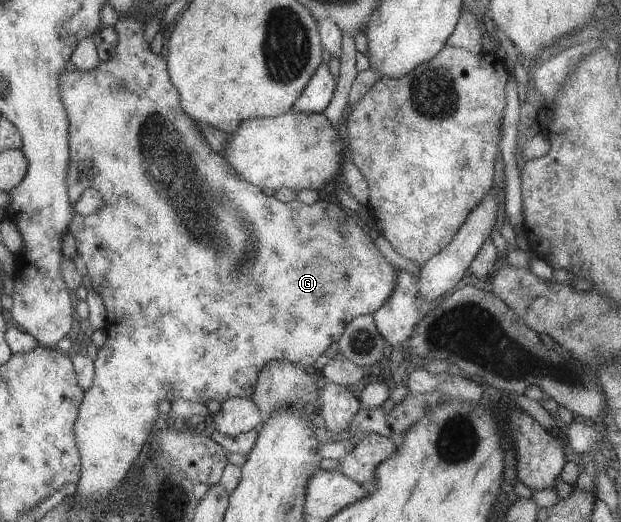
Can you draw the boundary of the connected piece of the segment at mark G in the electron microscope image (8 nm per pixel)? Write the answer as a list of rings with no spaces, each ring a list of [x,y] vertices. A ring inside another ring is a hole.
[[[120,16],[112,26],[117,39],[114,54],[108,60],[100,61],[94,68],[85,71],[78,69],[72,72],[60,71],[57,76],[57,89],[69,124],[66,182],[67,197],[72,206],[72,212],[67,224],[67,232],[75,240],[76,252],[82,258],[88,276],[92,276],[92,290],[104,302],[106,324],[108,324],[104,328],[105,343],[97,350],[93,360],[91,385],[84,391],[73,424],[80,457],[80,470],[79,479],[75,482],[75,493],[72,496],[81,505],[112,497],[109,492],[120,486],[128,470],[133,466],[134,460],[140,454],[144,440],[150,434],[150,428],[158,414],[157,406],[160,400],[173,403],[180,399],[204,405],[212,399],[219,403],[230,397],[250,399],[260,368],[272,359],[288,361],[305,370],[310,369],[316,358],[332,342],[337,342],[350,320],[358,315],[373,313],[385,301],[385,298],[392,292],[397,275],[396,268],[384,261],[380,252],[376,250],[376,246],[370,241],[368,234],[360,229],[356,220],[346,214],[344,208],[338,208],[336,201],[324,202],[318,199],[311,205],[305,205],[294,199],[283,203],[272,195],[264,195],[260,187],[236,176],[234,172],[225,167],[223,165],[225,158],[210,148],[206,139],[200,134],[196,122],[180,108],[179,94],[170,82],[166,61],[159,54],[150,51],[149,44],[145,41],[143,26],[144,22],[141,23],[134,17]],[[86,159],[91,162],[89,179],[82,174],[81,166],[78,164],[80,160]],[[88,186],[96,188],[102,194],[104,206],[96,214],[82,216],[73,210],[73,206]],[[156,202],[158,202],[160,214],[164,214],[164,222],[162,218],[156,216]]]

